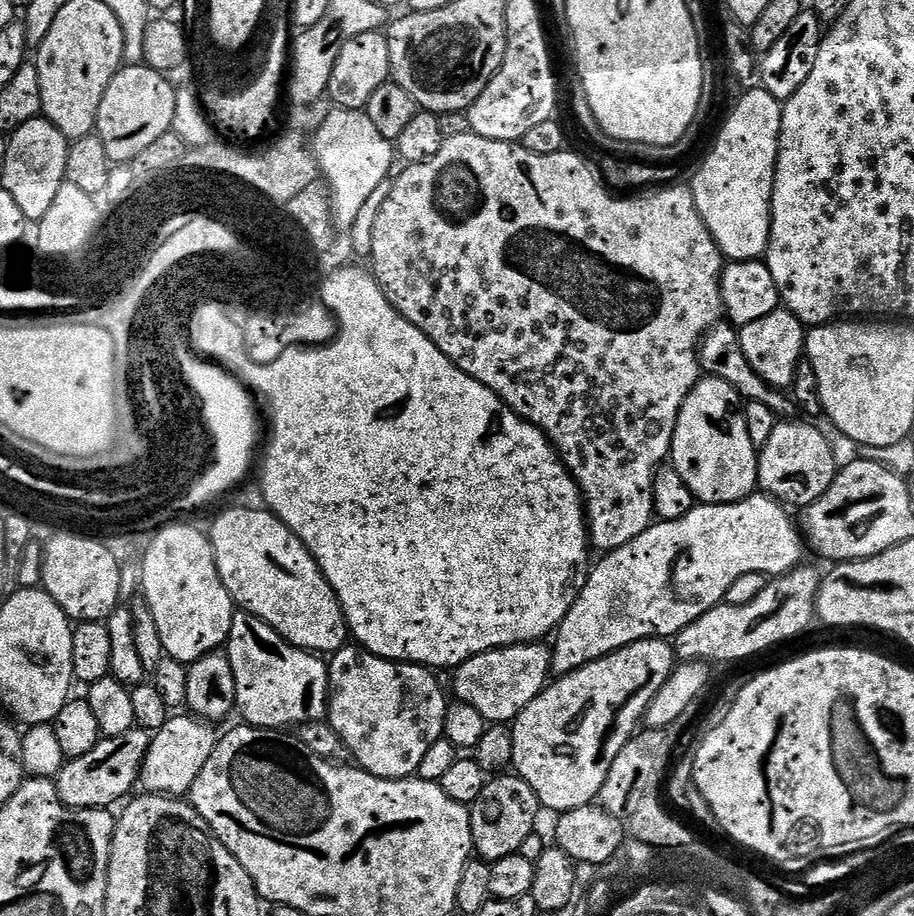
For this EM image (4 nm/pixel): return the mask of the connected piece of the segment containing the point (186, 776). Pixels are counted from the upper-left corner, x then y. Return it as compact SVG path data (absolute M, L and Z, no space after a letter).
M191 714L169 715L162 728L151 737L148 753L144 756L138 779L142 788L144 784L143 791L173 798L187 797L198 774L202 774L202 766L206 766L210 754L216 748L218 732L212 728L215 727L211 723Z

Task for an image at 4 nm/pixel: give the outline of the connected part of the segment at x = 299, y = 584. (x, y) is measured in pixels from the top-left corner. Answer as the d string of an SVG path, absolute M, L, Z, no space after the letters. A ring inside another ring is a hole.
M232 508L213 522L212 532L210 531L214 562L226 590L232 596L233 605L264 620L283 640L296 648L313 654L339 652L349 643L350 633L328 579L322 574L316 559L309 554L307 546L271 511L260 508Z

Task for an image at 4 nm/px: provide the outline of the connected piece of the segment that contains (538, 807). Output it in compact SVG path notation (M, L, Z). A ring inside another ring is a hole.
M496 776L487 781L478 794L478 798L470 805L472 817L472 846L475 855L485 862L495 862L515 856L520 851L522 842L537 831L536 819L542 813L542 805L538 794L521 776Z

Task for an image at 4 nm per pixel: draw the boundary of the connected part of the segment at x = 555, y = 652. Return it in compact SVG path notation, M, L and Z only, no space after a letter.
M753 494L737 504L697 503L684 517L653 522L626 546L601 555L600 561L597 564L595 561L594 567L587 573L583 588L554 633L550 644L552 672L564 678L579 673L587 664L593 664L595 660L601 660L628 644L675 637L676 633L721 603L727 597L730 586L734 586L742 574L775 578L801 567L803 560L800 559L806 553L806 544L797 521L795 524L788 512L791 511L779 500L763 494Z

